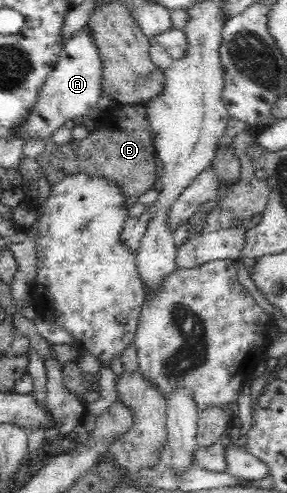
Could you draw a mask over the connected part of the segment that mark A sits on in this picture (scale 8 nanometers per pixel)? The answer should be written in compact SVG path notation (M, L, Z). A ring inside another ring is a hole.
M87 25L62 45L57 63L47 74L29 119L20 127L20 135L25 141L43 140L47 144L53 133L73 118L89 116L99 123L104 115L98 105L103 92L102 79L103 60L95 44L93 30Z

